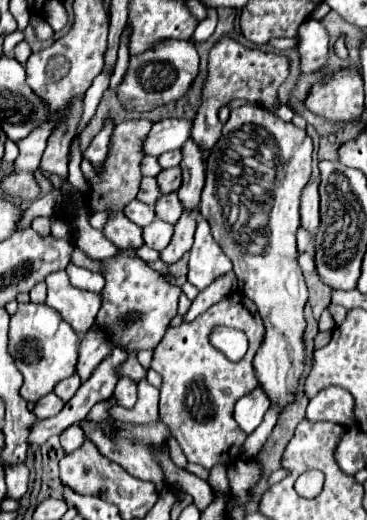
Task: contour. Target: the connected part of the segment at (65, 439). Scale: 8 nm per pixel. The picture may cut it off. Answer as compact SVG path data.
M78 424L66 428L66 430L60 434L60 442L62 442L64 452L74 452L76 448L80 448L80 446L84 444L84 440L86 440L86 438L84 438L84 430L82 430Z

